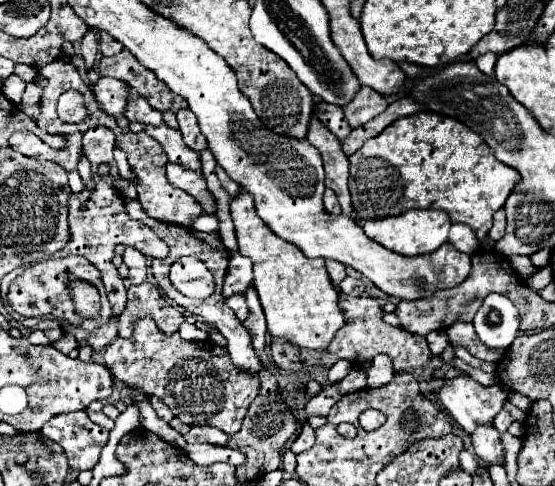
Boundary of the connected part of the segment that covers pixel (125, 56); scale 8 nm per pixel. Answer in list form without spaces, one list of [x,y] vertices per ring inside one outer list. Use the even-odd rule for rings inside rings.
[[[122,51],[116,57],[102,57],[98,69],[102,77],[114,77],[130,83],[158,111],[178,111],[182,107],[188,107],[180,95],[172,93],[160,79],[156,79],[150,69],[140,65],[136,57],[132,57],[132,53],[128,51]]]

